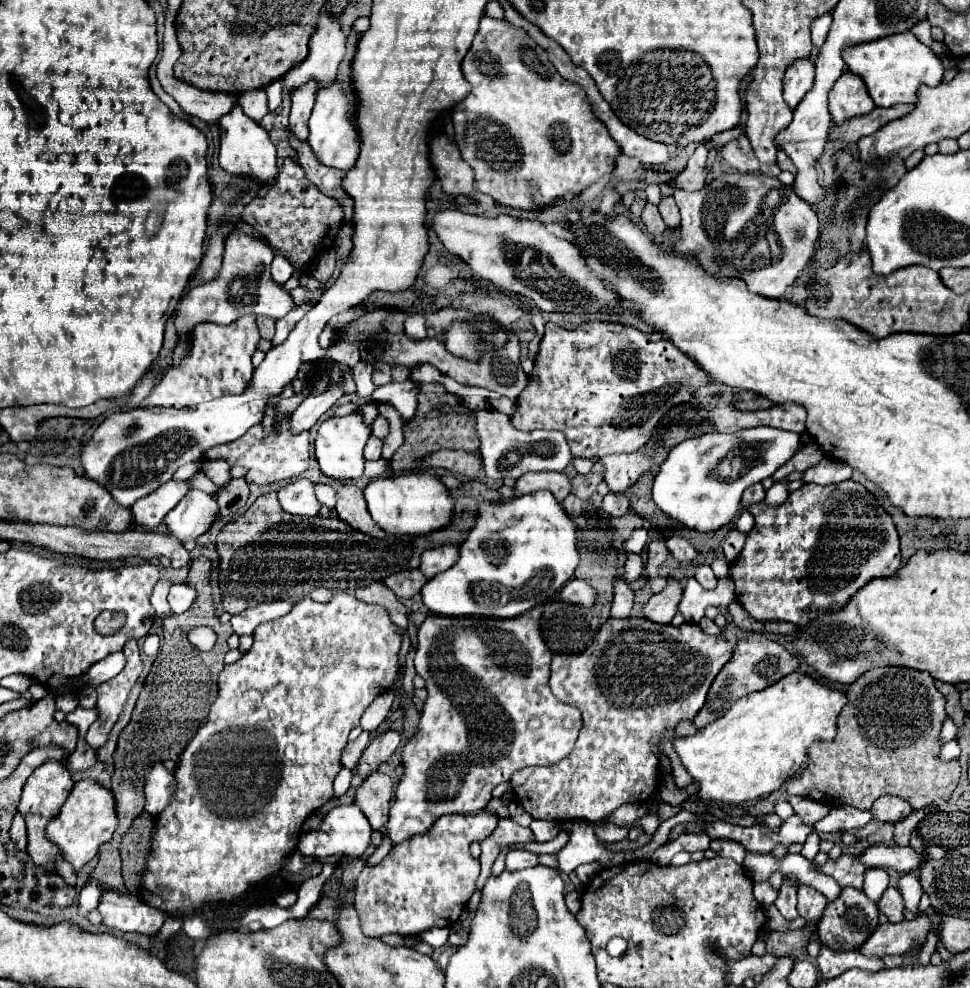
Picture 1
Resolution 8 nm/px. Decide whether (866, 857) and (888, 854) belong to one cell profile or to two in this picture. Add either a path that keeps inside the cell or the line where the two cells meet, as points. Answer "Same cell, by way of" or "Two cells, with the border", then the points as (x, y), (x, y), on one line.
Same cell, by way of (877, 857)

